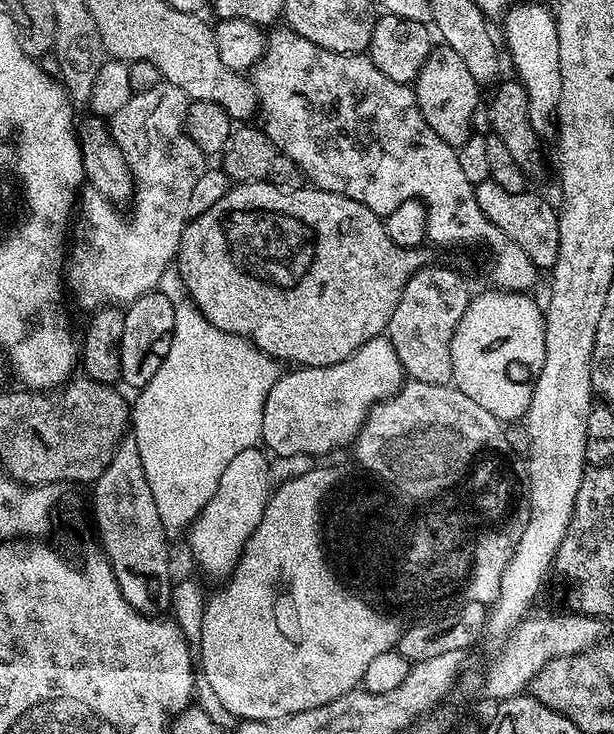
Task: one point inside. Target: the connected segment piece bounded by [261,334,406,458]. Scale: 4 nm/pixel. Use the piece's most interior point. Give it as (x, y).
(312, 411)

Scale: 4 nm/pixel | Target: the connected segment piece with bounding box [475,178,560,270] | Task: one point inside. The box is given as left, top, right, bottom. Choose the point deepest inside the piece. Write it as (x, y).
(531, 221)

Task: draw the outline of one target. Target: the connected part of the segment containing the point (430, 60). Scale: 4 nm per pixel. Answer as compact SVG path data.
M446 46L433 47L414 81L414 91L418 106L422 110L422 118L426 118L430 130L434 130L434 134L438 134L442 142L457 149L473 136L474 128L471 128L468 123L471 122L472 115L480 104L482 88L474 82L466 62L462 62L462 58L454 54L454 50Z

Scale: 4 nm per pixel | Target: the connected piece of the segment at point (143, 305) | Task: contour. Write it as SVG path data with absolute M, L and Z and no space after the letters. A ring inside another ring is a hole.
M153 290L142 294L123 309L122 346L120 347L120 380L133 390L147 386L150 378L158 374L158 366L170 354L170 342L174 334L176 304L166 293Z

